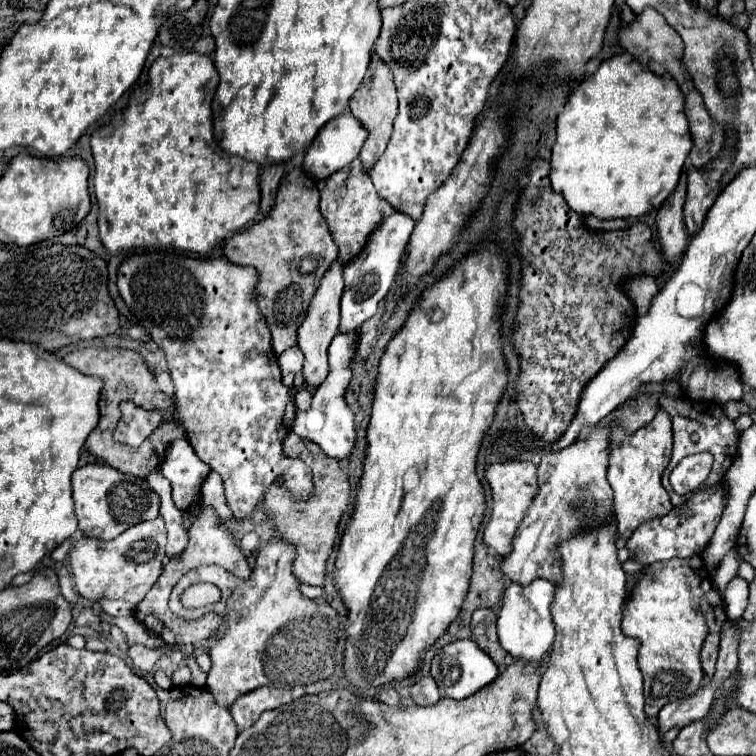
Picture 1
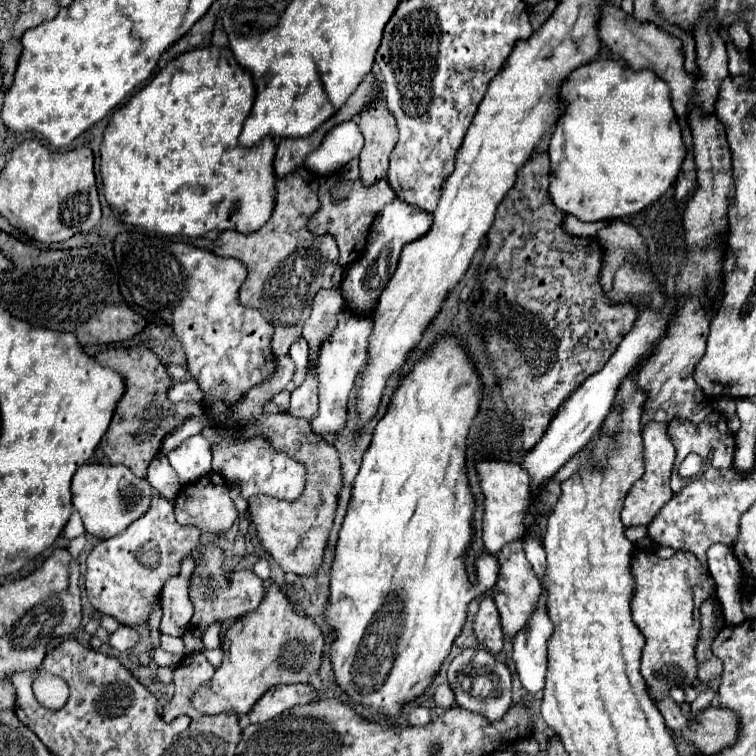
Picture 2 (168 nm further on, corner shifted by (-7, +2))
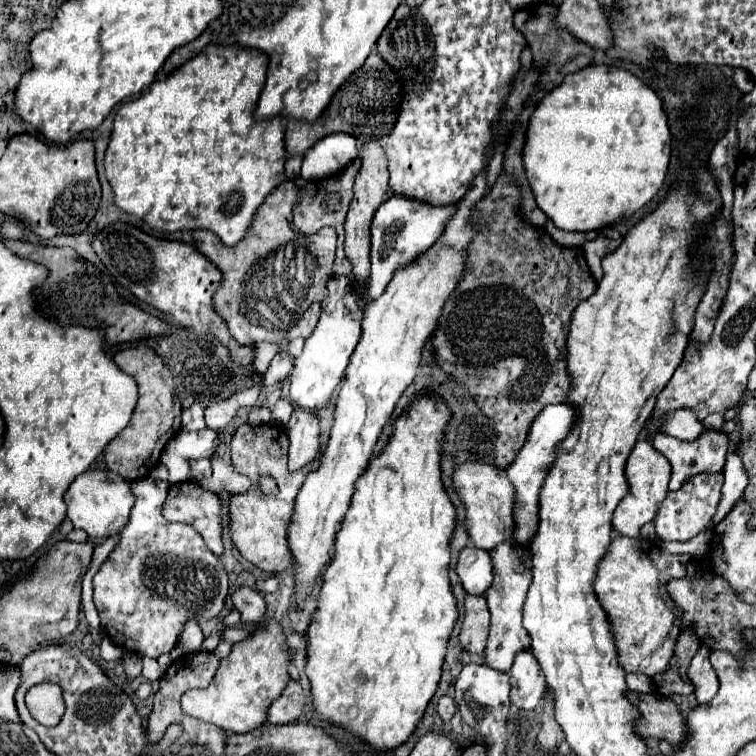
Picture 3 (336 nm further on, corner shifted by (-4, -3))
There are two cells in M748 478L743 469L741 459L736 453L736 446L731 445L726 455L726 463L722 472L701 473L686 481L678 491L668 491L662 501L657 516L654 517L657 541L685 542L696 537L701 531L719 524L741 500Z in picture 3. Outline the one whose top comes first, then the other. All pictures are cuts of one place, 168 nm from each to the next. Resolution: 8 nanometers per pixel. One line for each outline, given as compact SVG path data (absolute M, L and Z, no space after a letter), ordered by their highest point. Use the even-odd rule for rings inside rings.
M731 445L726 455L726 463L722 474L724 476L721 488L721 500L717 504L713 516L713 524L719 524L733 509L735 503L741 500L745 487L748 484L747 473L743 469L741 459L736 453L736 446Z
M722 472L701 473L686 481L678 491L668 491L657 516L654 517L657 541L659 543L685 542L696 537L701 531L712 528L714 526L713 516L716 513L717 504L721 500L723 482Z

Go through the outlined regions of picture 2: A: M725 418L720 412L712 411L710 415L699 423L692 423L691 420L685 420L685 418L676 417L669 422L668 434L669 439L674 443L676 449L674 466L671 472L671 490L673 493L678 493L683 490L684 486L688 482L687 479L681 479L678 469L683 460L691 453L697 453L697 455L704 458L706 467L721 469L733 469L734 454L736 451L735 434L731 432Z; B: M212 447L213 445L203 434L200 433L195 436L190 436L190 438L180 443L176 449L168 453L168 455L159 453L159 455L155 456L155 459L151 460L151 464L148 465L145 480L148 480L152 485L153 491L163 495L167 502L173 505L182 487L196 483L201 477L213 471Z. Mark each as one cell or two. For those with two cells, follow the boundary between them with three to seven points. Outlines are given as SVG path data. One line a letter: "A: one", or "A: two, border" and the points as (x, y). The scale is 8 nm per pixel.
A: one
B: two, border (166, 455), (166, 461), (175, 472), (182, 486)

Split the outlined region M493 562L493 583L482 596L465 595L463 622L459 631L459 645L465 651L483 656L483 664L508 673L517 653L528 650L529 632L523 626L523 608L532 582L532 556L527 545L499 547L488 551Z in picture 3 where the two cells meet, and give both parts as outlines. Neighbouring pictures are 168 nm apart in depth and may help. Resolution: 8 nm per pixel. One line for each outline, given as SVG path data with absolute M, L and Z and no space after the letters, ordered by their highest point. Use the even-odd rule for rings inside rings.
M527 545L523 547L499 547L488 551L493 562L493 583L485 594L490 614L489 634L483 654L483 664L491 669L508 673L517 653L528 650L531 644L529 632L523 626L523 608L532 582L532 556Z
M465 595L464 616L459 631L459 645L465 651L483 656L489 634L490 614L483 596Z

